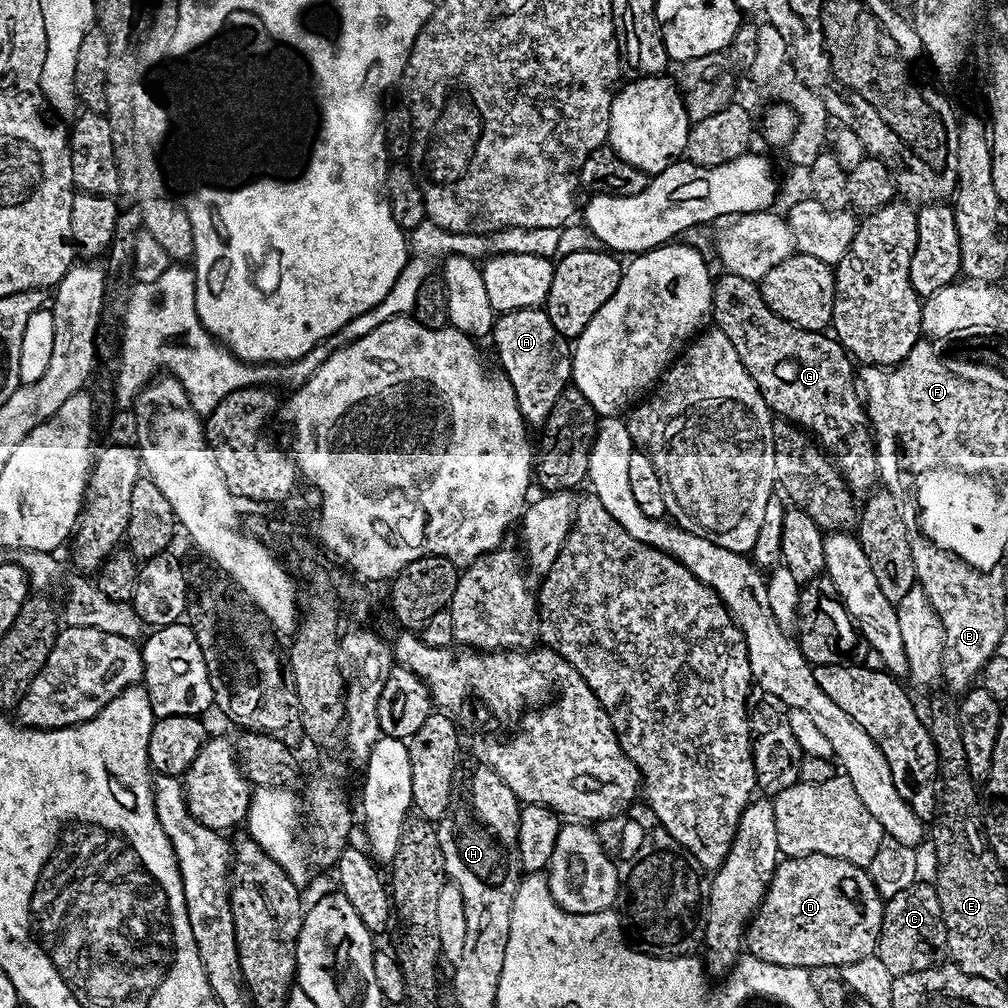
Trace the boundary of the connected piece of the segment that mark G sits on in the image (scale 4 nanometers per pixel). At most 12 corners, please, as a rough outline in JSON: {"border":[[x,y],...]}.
{"border":[[715,277],[710,320],[768,409],[810,430],[853,493],[875,489],[872,425],[835,335]]}

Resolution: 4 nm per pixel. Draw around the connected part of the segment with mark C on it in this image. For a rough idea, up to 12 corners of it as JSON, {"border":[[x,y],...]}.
{"border":[[931,883],[886,901],[876,955],[894,978],[942,952]]}

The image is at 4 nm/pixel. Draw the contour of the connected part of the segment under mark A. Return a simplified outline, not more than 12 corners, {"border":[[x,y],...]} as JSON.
{"border":[[543,307],[495,317],[502,374],[529,426],[569,387],[572,351]]}

